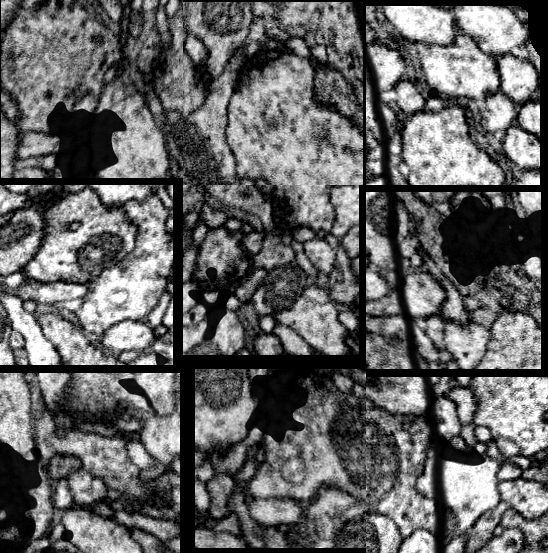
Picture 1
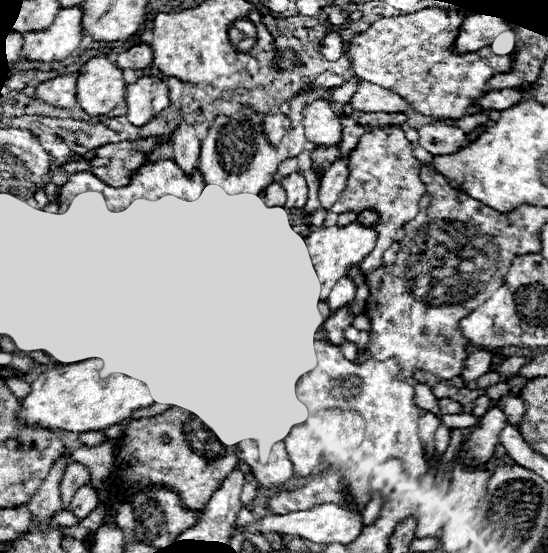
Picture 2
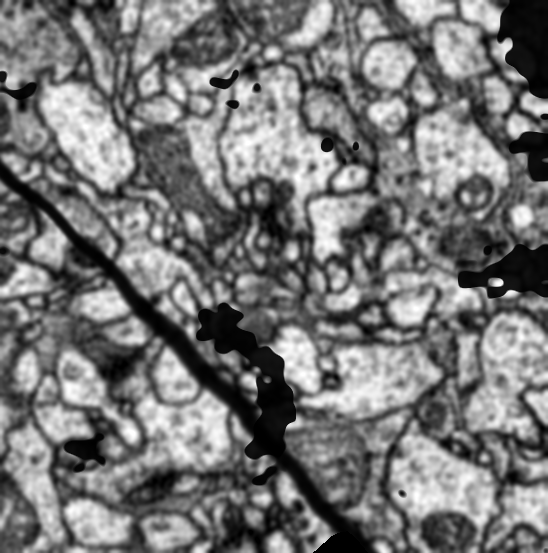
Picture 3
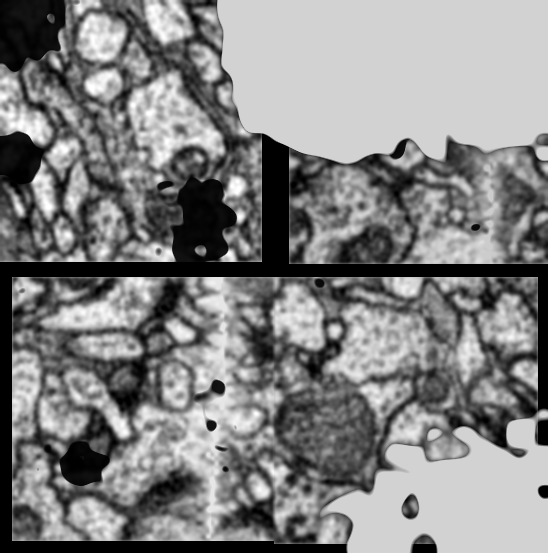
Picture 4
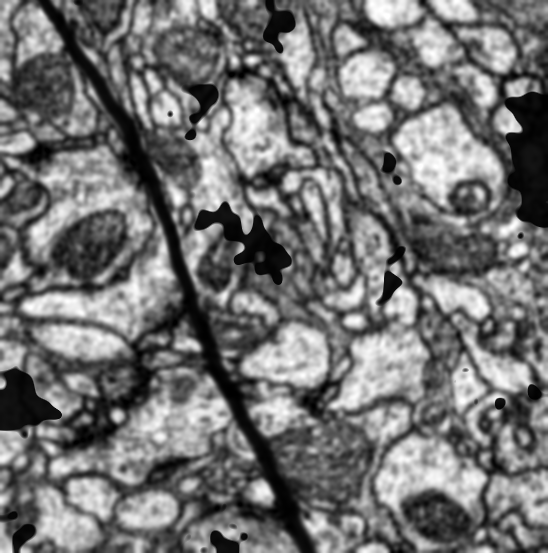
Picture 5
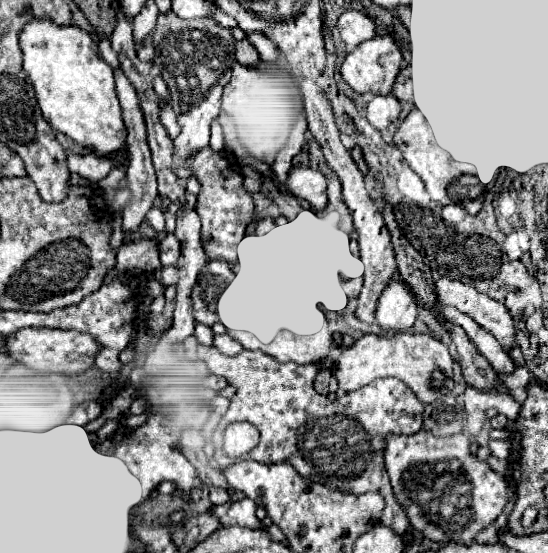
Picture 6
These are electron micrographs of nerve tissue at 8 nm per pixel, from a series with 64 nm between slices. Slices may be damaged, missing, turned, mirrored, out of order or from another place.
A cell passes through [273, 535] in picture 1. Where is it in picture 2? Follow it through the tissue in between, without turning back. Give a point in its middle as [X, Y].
[482, 382]

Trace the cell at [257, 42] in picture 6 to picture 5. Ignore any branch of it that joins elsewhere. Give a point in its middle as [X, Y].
[250, 61]

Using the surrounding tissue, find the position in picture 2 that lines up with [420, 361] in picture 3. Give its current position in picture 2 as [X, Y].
[379, 139]

